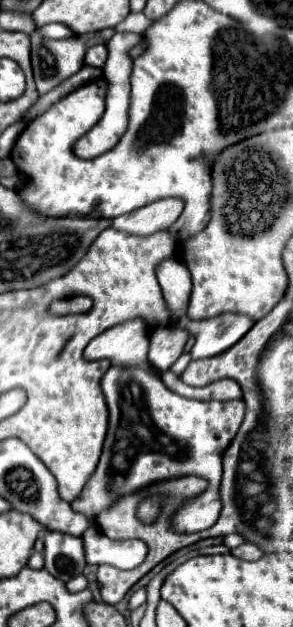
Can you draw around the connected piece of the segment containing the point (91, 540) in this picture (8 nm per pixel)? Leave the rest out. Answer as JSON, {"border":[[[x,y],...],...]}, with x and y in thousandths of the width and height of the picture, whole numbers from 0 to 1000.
{"border":[[[314,837],[300,847],[287,847],[280,863],[287,863],[294,895],[307,901],[375,898],[410,907],[457,907],[498,888],[498,869],[478,860],[382,863],[369,856],[355,856],[355,850],[328,837]]]}

